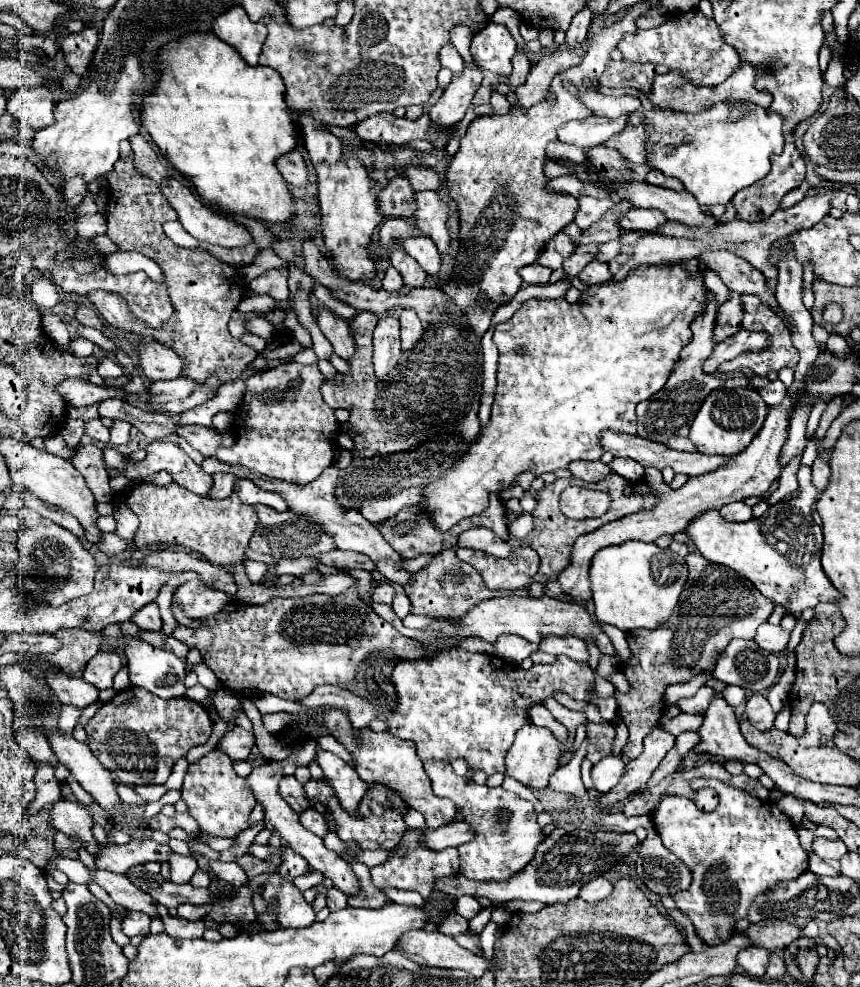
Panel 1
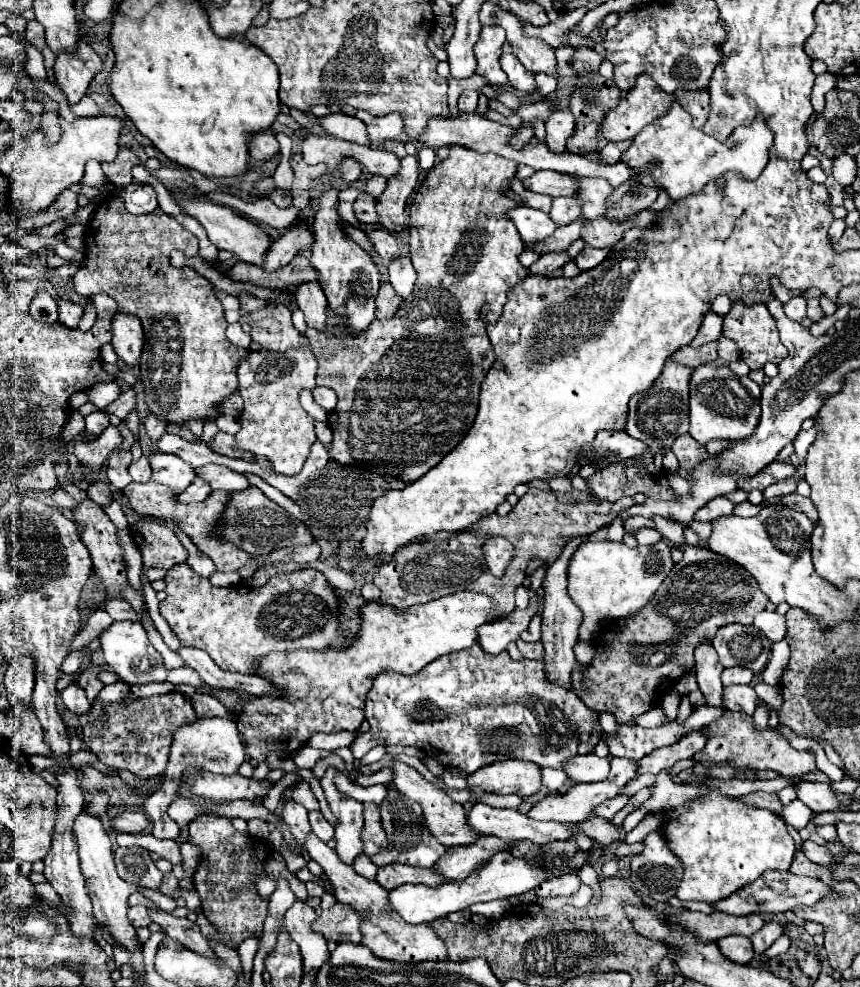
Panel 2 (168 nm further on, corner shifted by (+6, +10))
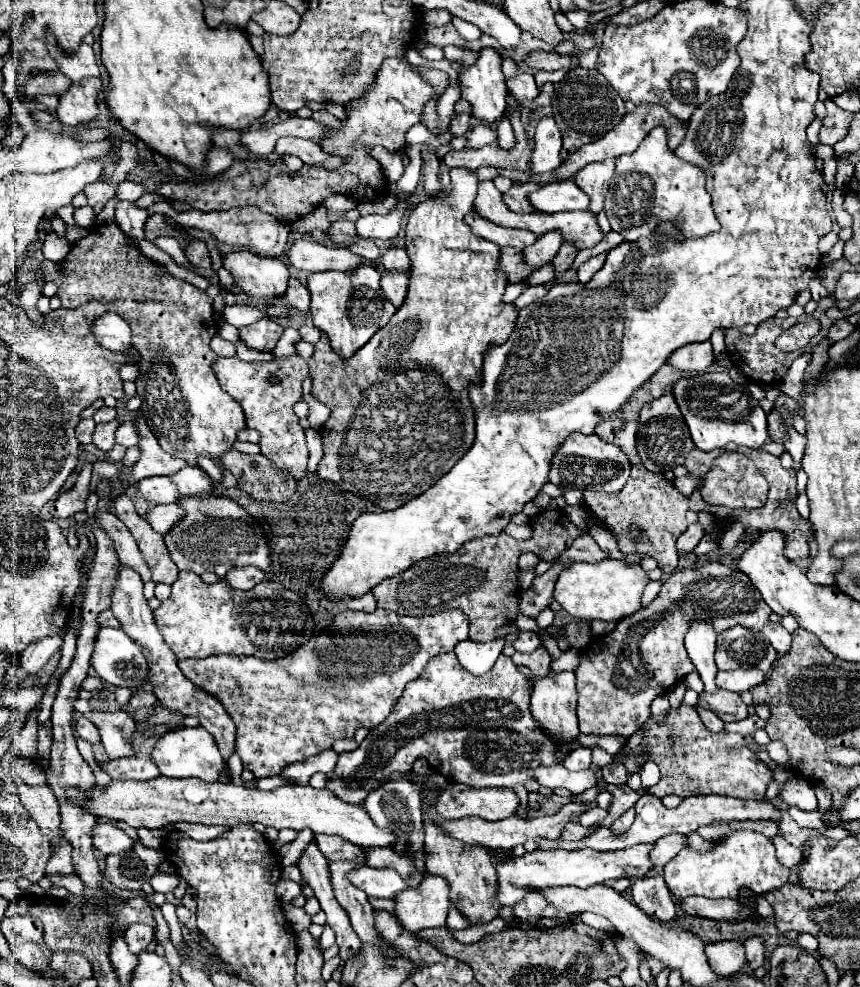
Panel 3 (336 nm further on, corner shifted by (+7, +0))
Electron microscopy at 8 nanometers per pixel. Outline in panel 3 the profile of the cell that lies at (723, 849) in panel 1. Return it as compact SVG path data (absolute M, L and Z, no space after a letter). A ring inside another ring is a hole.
M730 831L708 851L696 851L694 847L686 845L670 863L664 865L666 885L678 901L692 895L702 895L708 899L736 899L740 889L750 889L756 895L764 895L788 883L788 877L790 871L778 861L772 839L756 831Z

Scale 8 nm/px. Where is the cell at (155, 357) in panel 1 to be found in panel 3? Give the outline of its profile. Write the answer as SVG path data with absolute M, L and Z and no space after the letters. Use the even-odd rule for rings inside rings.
M104 313L94 321L92 327L96 341L100 341L106 349L116 351L116 353L128 353L132 347L132 329L116 313Z

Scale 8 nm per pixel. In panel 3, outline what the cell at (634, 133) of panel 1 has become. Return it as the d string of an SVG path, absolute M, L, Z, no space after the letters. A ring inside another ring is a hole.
M614 159L602 163L590 163L576 175L576 185L590 195L590 211L600 213L604 207L604 197L608 193L610 179L614 177Z

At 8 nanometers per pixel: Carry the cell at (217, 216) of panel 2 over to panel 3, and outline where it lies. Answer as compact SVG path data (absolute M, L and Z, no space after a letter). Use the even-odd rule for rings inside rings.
M232 251L228 255L224 255L224 269L228 269L234 277L234 281L250 295L284 295L284 289L288 287L288 267L284 265L284 261L280 261L278 257L260 257L252 251Z

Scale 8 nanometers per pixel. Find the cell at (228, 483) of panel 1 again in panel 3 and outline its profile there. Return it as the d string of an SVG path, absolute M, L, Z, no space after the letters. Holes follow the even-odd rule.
M168 503L168 505L156 505L150 507L146 517L158 533L166 535L174 525L178 525L184 519L184 507L180 503Z

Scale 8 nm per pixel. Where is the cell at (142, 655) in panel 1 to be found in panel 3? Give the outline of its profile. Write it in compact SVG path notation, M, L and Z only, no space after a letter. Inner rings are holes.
M112 627L100 629L100 637L96 637L96 649L92 653L92 667L102 681L130 689L138 689L150 673L142 647L122 629Z

